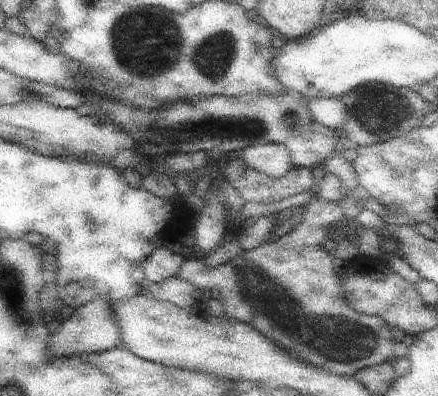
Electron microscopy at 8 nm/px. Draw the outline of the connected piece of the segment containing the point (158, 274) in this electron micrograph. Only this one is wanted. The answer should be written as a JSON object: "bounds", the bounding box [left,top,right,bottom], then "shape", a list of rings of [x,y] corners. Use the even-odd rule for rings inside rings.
{"bounds":[144,245,184,283],"shape":[[[160,245],[150,253],[144,263],[145,278],[155,283],[164,282],[170,277],[176,277],[184,263],[184,256]]]}

